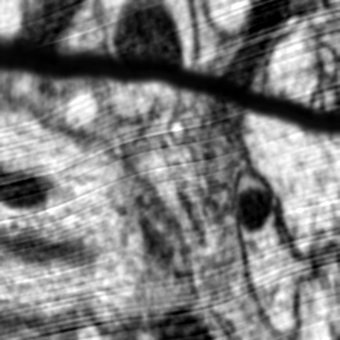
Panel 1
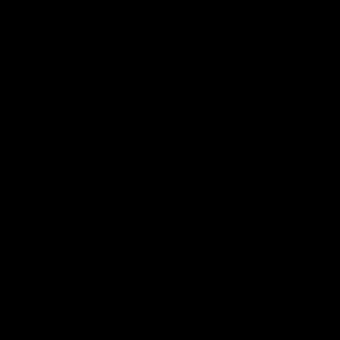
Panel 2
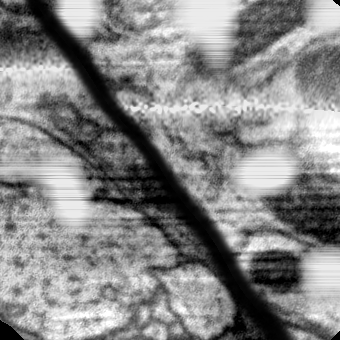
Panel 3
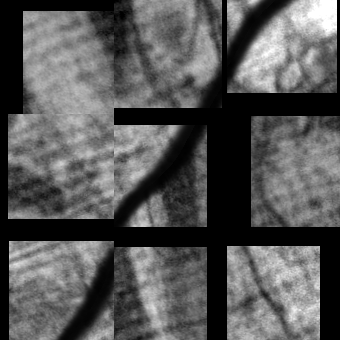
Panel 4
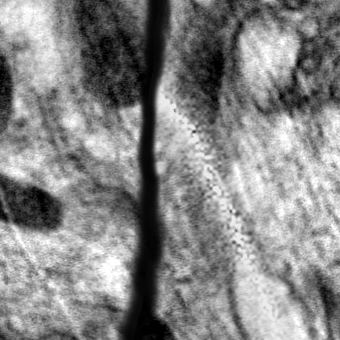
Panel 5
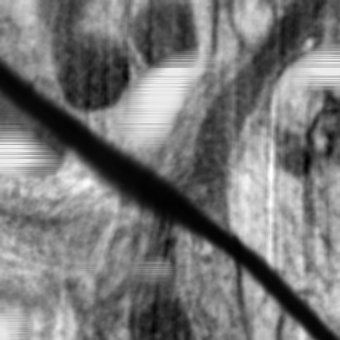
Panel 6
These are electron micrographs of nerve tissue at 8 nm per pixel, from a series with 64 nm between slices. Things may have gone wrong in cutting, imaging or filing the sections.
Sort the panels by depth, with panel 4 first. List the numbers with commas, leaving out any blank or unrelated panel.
4, 3, 5, 6, 1

